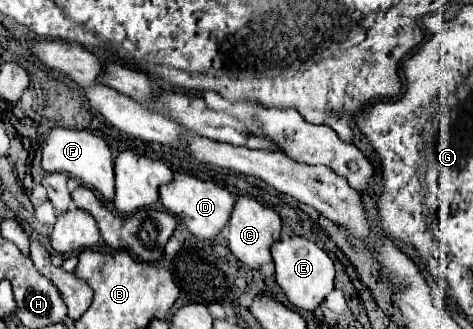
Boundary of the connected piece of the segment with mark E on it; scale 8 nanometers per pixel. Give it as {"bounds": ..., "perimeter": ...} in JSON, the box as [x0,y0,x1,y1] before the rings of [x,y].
{"bounds":[271,234,335,310],"perimeter":[[[293,234],[289,238],[281,238],[279,242],[275,242],[271,254],[275,262],[277,284],[283,288],[283,292],[287,294],[293,306],[303,310],[315,310],[325,300],[325,296],[333,290],[335,266],[331,258],[315,242]]]}

